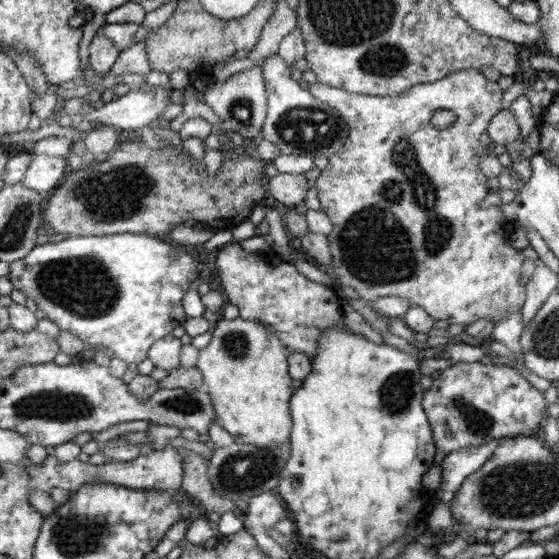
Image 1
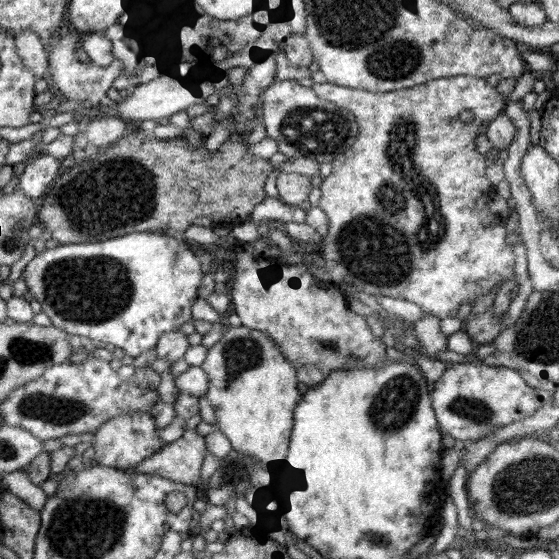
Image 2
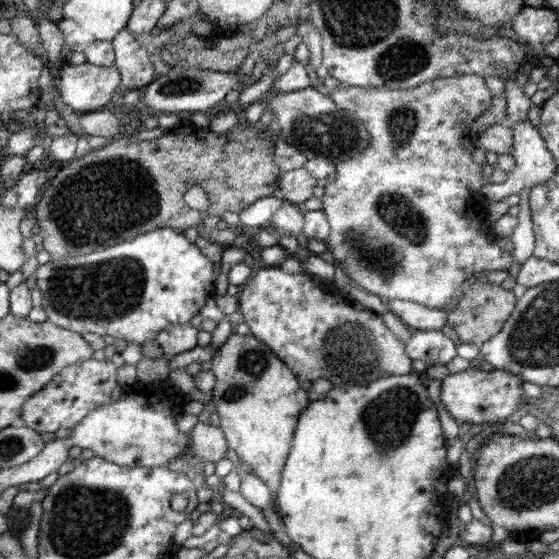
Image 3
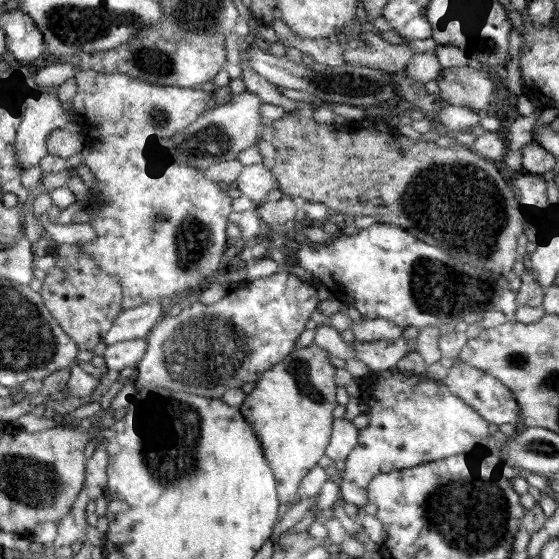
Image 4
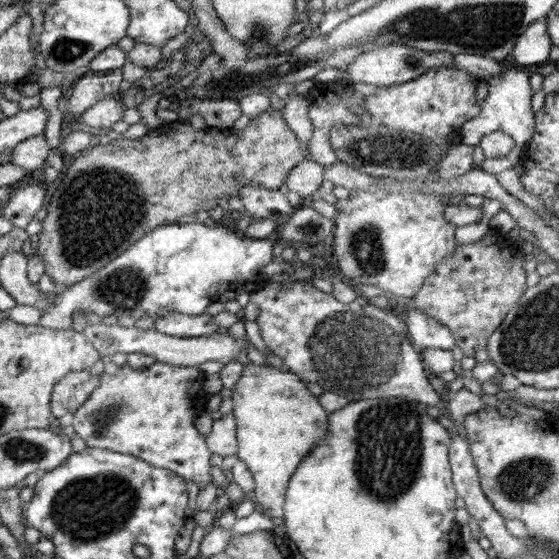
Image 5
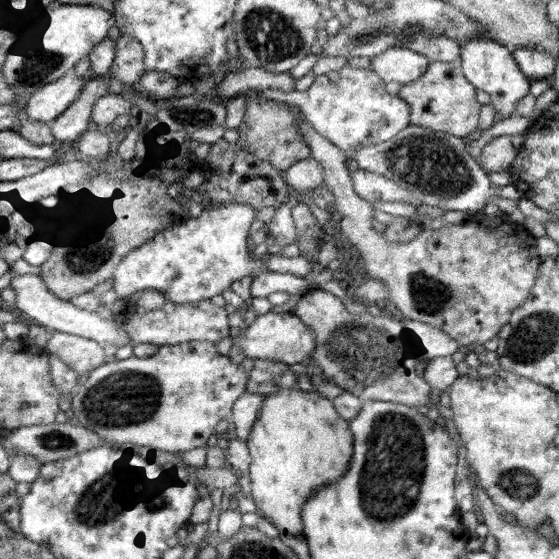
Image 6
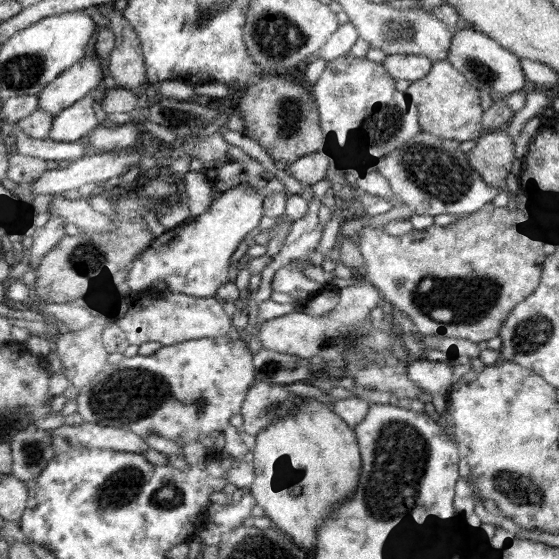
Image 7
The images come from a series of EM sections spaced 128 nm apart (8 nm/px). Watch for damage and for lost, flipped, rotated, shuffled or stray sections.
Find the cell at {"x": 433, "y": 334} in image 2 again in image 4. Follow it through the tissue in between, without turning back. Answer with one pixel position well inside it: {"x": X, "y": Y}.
{"x": 122, "y": 354}

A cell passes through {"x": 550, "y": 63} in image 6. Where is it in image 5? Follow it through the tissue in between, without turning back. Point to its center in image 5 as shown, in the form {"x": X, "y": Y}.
{"x": 534, "y": 48}

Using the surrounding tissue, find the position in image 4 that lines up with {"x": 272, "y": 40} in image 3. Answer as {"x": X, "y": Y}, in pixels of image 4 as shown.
{"x": 286, "y": 40}

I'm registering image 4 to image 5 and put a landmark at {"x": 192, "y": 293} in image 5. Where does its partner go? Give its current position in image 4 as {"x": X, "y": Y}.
{"x": 366, "y": 293}

